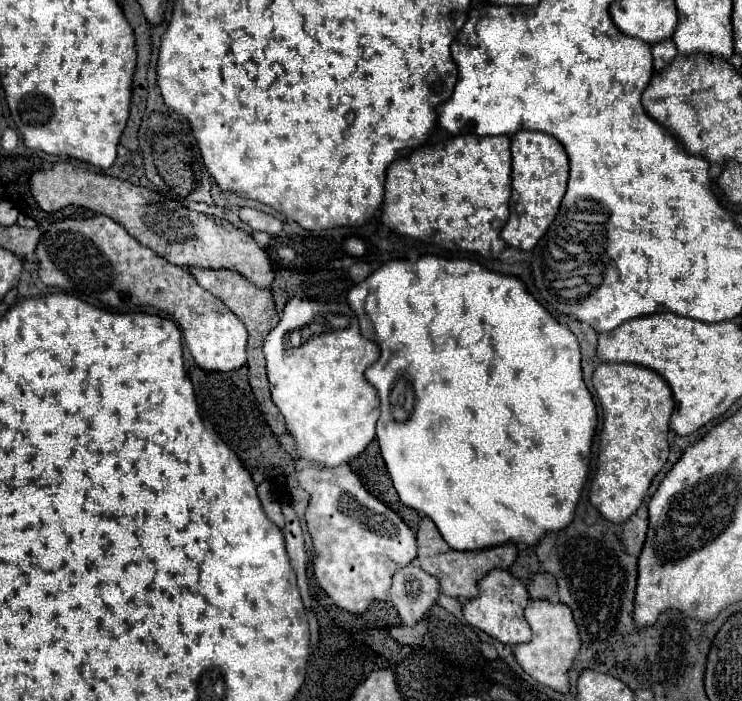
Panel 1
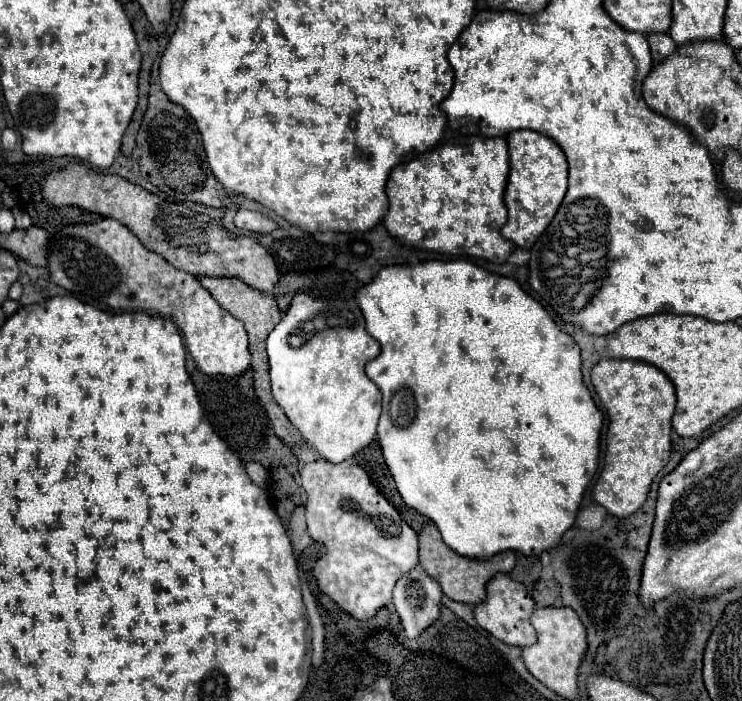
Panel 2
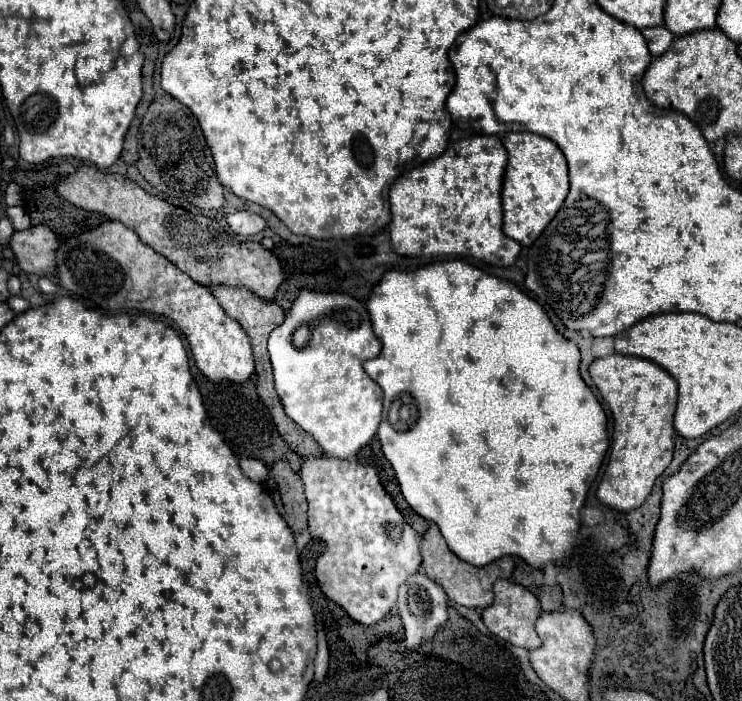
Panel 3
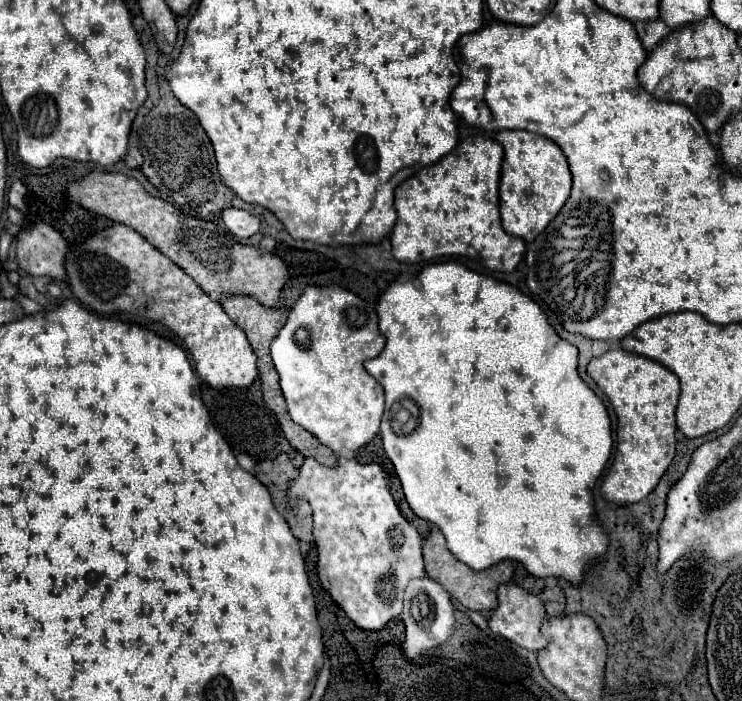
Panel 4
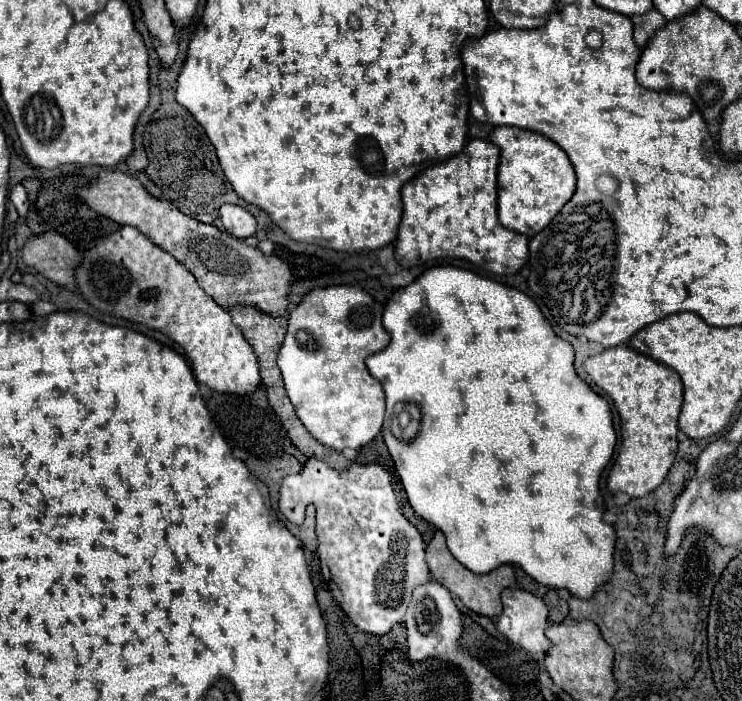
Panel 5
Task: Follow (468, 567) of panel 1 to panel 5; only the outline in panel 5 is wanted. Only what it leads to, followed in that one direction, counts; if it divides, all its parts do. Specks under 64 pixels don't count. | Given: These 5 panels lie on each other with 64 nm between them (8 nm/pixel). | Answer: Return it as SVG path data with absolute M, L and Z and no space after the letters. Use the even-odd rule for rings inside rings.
M436 532L432 542L428 544L426 548L426 560L428 560L428 566L430 566L430 572L432 572L432 578L436 582L440 582L444 588L448 588L452 594L456 594L462 604L480 614L480 616L488 616L488 618L496 618L500 612L502 612L502 600L500 600L500 594L504 588L512 588L516 582L514 582L514 568L510 564L504 564L496 570L492 570L490 574L474 574L470 572L466 566L462 566L448 550L446 546L446 538L442 532Z

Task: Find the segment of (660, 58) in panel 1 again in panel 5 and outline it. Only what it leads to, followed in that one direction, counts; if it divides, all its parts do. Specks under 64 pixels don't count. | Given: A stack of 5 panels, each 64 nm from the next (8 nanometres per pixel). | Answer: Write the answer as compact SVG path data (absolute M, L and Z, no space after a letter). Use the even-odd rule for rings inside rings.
M656 10L646 12L644 16L632 16L630 20L632 20L632 24L634 24L634 42L636 42L640 48L644 48L646 42L650 40L650 36L652 36L658 28L662 28L662 26L666 24L664 16L660 16L660 12L656 12Z

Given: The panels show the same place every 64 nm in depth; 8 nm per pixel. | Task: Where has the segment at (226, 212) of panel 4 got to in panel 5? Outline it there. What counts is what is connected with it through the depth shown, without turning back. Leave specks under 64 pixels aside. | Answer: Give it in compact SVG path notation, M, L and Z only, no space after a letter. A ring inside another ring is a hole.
M224 204L220 208L220 220L222 220L224 228L236 238L248 238L248 236L252 236L256 232L254 216L242 206Z

